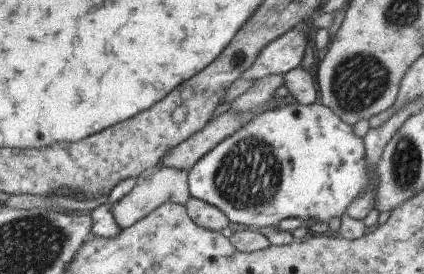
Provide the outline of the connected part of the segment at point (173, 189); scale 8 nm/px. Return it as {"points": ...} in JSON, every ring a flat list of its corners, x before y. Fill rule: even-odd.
{"points":[[161,167,137,178,130,193,125,196,123,195,121,199,117,200,110,207,111,216,114,218,115,224,121,229,127,228,140,218,147,216,156,206,163,203,179,203,184,205,190,197,186,183,187,175,188,171,185,169]]}

